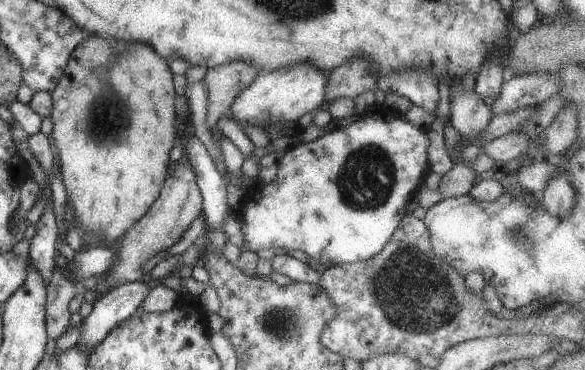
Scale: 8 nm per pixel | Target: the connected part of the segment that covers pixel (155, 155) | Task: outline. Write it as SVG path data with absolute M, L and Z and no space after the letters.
M87 36L83 38L71 52L69 60L63 69L63 76L59 77L56 87L50 92L52 107L50 118L52 131L49 134L51 145L55 151L55 171L61 178L69 204L73 206L73 212L79 219L80 233L92 232L99 240L107 242L118 241L149 210L157 196L169 166L169 152L175 145L176 114L174 110L177 95L173 91L173 76L169 70L169 60L161 58L149 44L145 44L143 58L131 58L135 50L143 50L143 42L121 42L115 38L99 38L99 36Z

